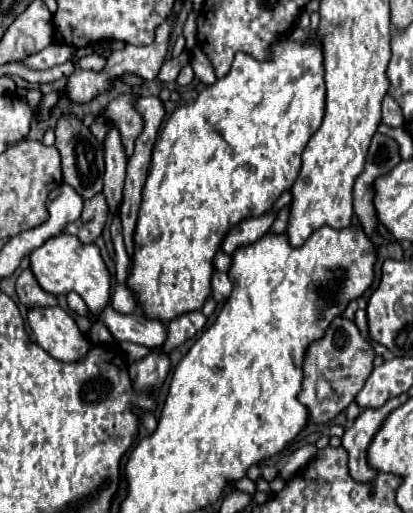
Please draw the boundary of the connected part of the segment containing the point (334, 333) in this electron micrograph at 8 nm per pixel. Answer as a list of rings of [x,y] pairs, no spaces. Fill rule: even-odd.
[[[345,317],[335,319],[325,339],[315,341],[315,345],[311,345],[307,361],[303,365],[305,379],[299,401],[307,405],[309,415],[315,423],[329,423],[343,409],[347,409],[351,401],[355,401],[359,389],[363,389],[367,377],[371,375],[373,359],[375,359],[373,347],[361,337],[357,325]]]

